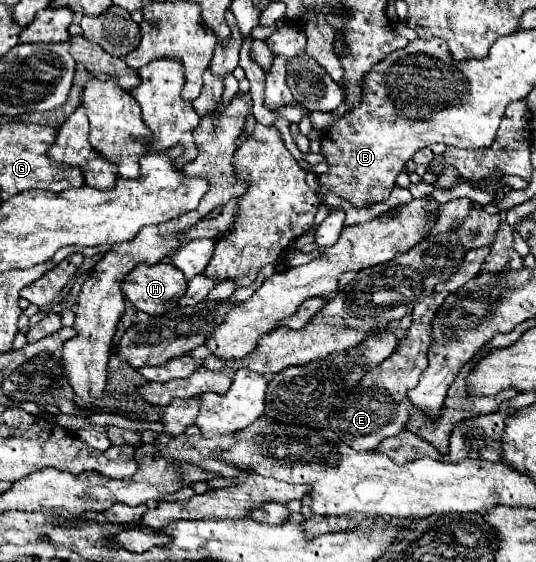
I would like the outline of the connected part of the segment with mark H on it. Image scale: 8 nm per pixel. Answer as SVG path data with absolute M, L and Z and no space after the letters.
M157 263L153 267L137 265L135 271L131 271L123 283L125 297L135 305L135 309L145 311L149 315L163 315L171 311L181 299L181 295L185 295L185 291L187 291L187 279L171 263Z

